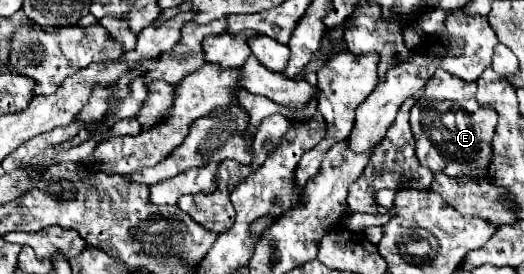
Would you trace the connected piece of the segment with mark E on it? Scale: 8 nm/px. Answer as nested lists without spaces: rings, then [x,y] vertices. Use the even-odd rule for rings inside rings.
[[[438,68],[434,76],[428,80],[424,86],[424,92],[418,100],[418,104],[410,110],[410,124],[412,124],[412,134],[416,140],[416,158],[420,166],[430,168],[432,172],[444,172],[450,178],[458,178],[460,174],[464,176],[486,176],[488,168],[492,164],[492,136],[494,136],[494,126],[498,122],[498,114],[492,108],[482,108],[476,100],[476,82],[460,80],[458,76],[444,72]],[[440,104],[452,104],[446,112],[440,112]]]

